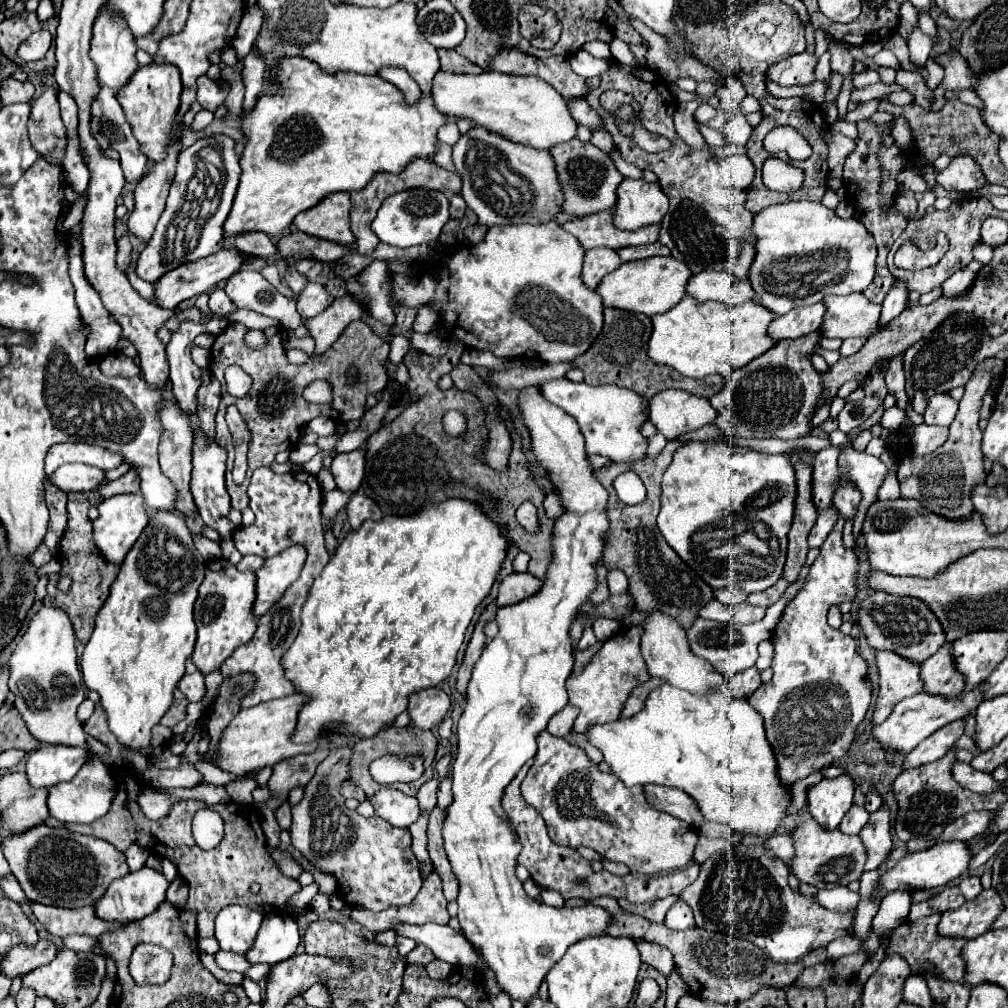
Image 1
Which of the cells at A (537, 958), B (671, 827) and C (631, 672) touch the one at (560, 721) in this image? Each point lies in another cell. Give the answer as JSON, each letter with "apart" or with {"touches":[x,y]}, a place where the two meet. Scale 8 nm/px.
{"A":{"touches":[553,715]},"B":{"touches":[555,735]},"C":{"touches":[576,714]}}

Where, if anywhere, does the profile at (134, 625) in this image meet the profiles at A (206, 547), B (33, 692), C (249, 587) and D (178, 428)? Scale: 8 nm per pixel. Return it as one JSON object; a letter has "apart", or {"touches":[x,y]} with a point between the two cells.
{"A":{"touches":[197,550]},"B":{"touches":[81,674]},"C":{"touches":[193,611]},"D":{"touches":[179,514]}}

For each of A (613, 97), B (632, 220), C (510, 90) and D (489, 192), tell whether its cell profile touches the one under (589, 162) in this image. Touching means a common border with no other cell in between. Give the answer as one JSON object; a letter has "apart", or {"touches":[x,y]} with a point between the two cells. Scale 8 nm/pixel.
{"A":"apart","B":{"touches":[615,192]},"C":{"touches":[562,143]},"D":{"touches":[559,179]}}

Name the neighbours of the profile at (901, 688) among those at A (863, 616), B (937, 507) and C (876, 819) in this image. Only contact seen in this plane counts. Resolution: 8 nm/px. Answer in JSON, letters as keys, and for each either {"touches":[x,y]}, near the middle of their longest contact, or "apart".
{"A":{"touches":[899,655]},"B":"apart","C":"apart"}

